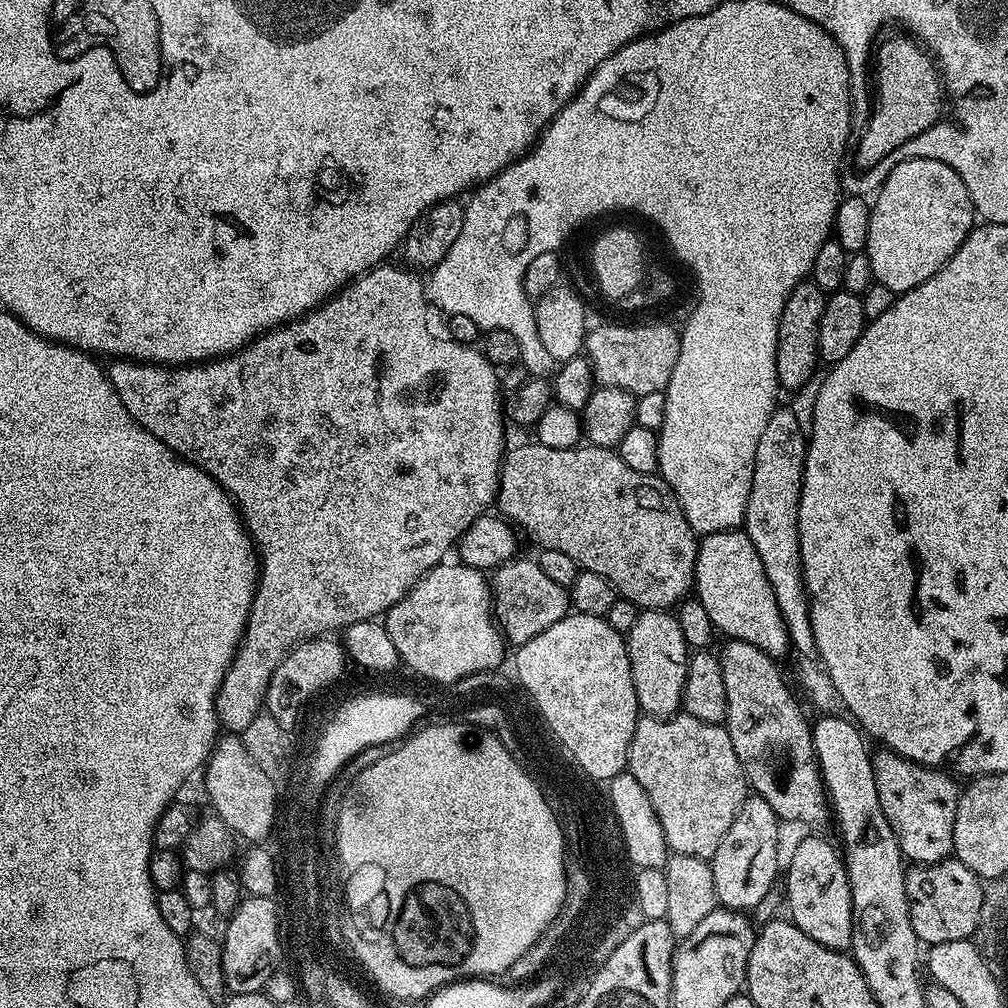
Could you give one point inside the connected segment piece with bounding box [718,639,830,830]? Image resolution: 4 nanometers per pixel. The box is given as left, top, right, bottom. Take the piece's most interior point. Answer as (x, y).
(773, 740)

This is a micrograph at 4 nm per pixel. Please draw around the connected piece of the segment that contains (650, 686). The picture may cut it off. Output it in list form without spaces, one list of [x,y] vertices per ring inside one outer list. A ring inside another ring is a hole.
[[[644,610],[626,634],[630,670],[640,711],[646,716],[667,718],[681,711],[690,649],[682,638],[682,626],[668,610]]]

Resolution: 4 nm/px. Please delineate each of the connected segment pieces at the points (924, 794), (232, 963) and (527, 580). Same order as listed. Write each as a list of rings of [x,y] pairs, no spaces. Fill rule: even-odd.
[[[887,750],[872,756],[872,769],[882,814],[886,814],[886,822],[890,822],[898,838],[905,861],[918,865],[937,864],[949,859],[953,855],[954,814],[958,812],[961,785],[956,785],[947,771],[927,768],[925,764]]]
[[[249,895],[227,917],[228,929],[222,935],[222,968],[224,985],[232,994],[250,994],[261,991],[268,980],[272,960],[276,959],[278,941],[277,905],[270,897]]]
[[[520,559],[507,560],[491,573],[492,611],[499,621],[504,622],[509,636],[530,642],[530,638],[538,638],[542,630],[550,630],[554,622],[569,615],[570,592],[550,579],[535,559]]]

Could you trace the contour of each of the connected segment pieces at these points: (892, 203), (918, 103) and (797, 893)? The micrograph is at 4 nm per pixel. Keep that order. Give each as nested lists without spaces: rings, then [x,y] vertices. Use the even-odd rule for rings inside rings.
[[[934,158],[899,159],[887,169],[888,176],[882,181],[875,193],[876,201],[870,207],[870,238],[866,249],[872,267],[872,278],[875,283],[890,286],[898,294],[908,292],[914,286],[926,282],[962,246],[964,239],[971,234],[978,217],[972,207],[972,199],[966,190],[966,182],[946,162]]]
[[[903,35],[881,39],[874,48],[874,63],[870,68],[874,99],[870,111],[875,115],[875,123],[872,123],[872,131],[865,136],[864,147],[860,149],[860,168],[879,160],[881,153],[888,152],[907,135],[916,132],[921,136],[933,125],[941,123],[945,115],[946,88],[935,59],[911,35]]]
[[[820,834],[808,835],[799,843],[786,869],[786,908],[792,923],[797,924],[814,942],[827,948],[848,950],[852,947],[852,891],[848,870],[837,845],[823,840]]]

